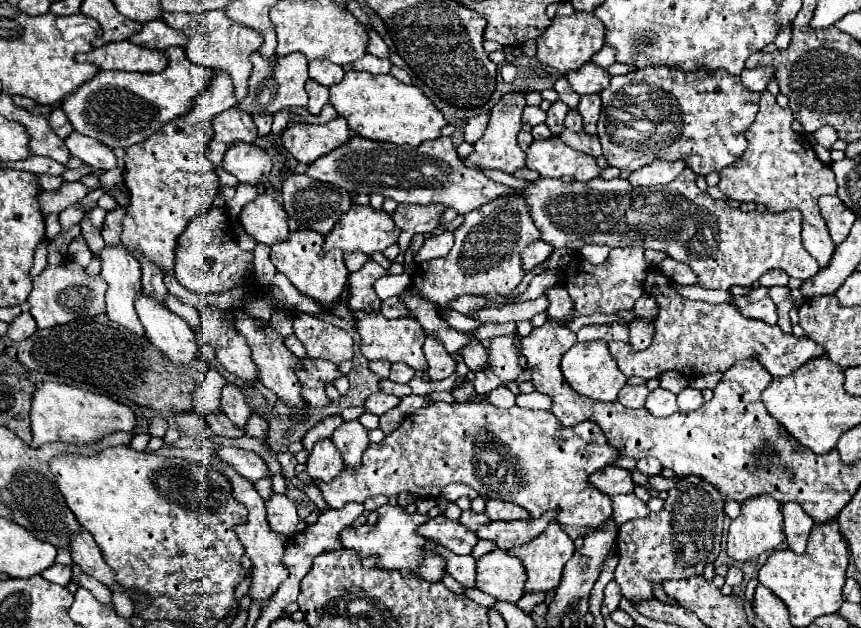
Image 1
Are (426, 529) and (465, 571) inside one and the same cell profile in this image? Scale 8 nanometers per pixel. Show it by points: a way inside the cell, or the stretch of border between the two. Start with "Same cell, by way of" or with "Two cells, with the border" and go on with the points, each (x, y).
Two cells, with the border (428, 540), (437, 541), (437, 543), (440, 543), (444, 548), (448, 548), (450, 552), (455, 552), (459, 555), (471, 555)

